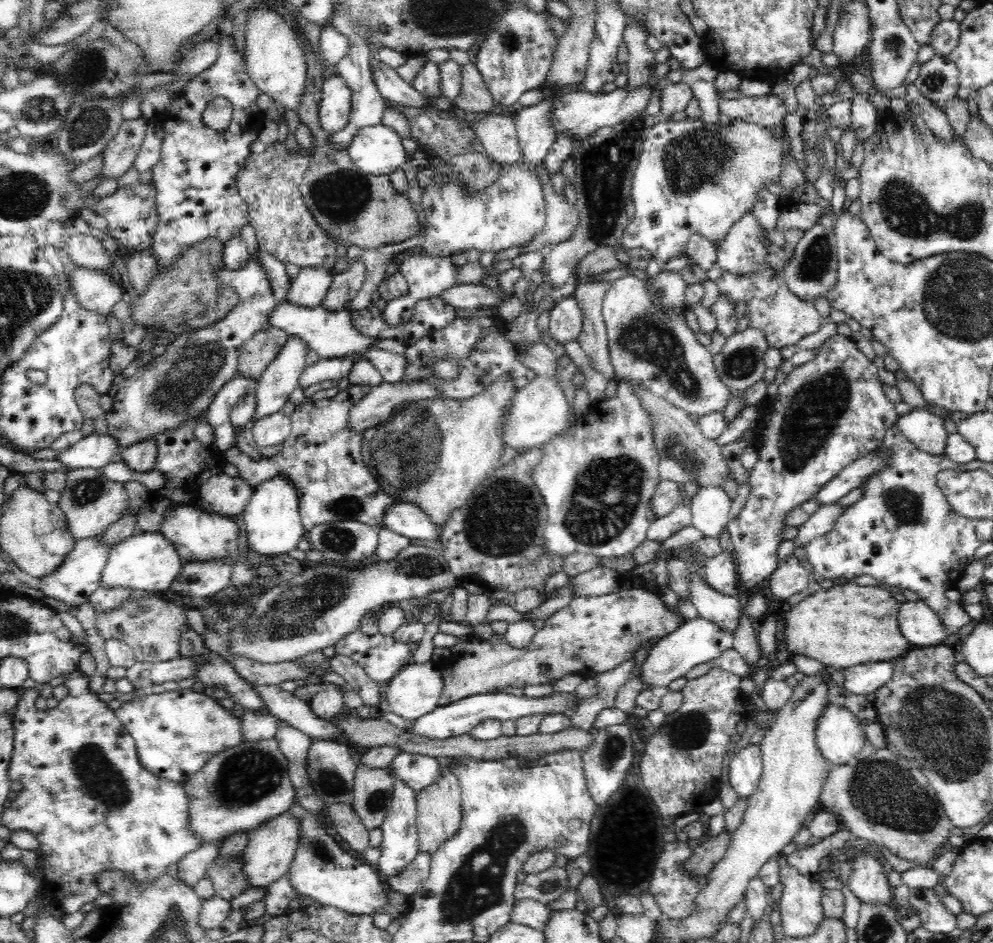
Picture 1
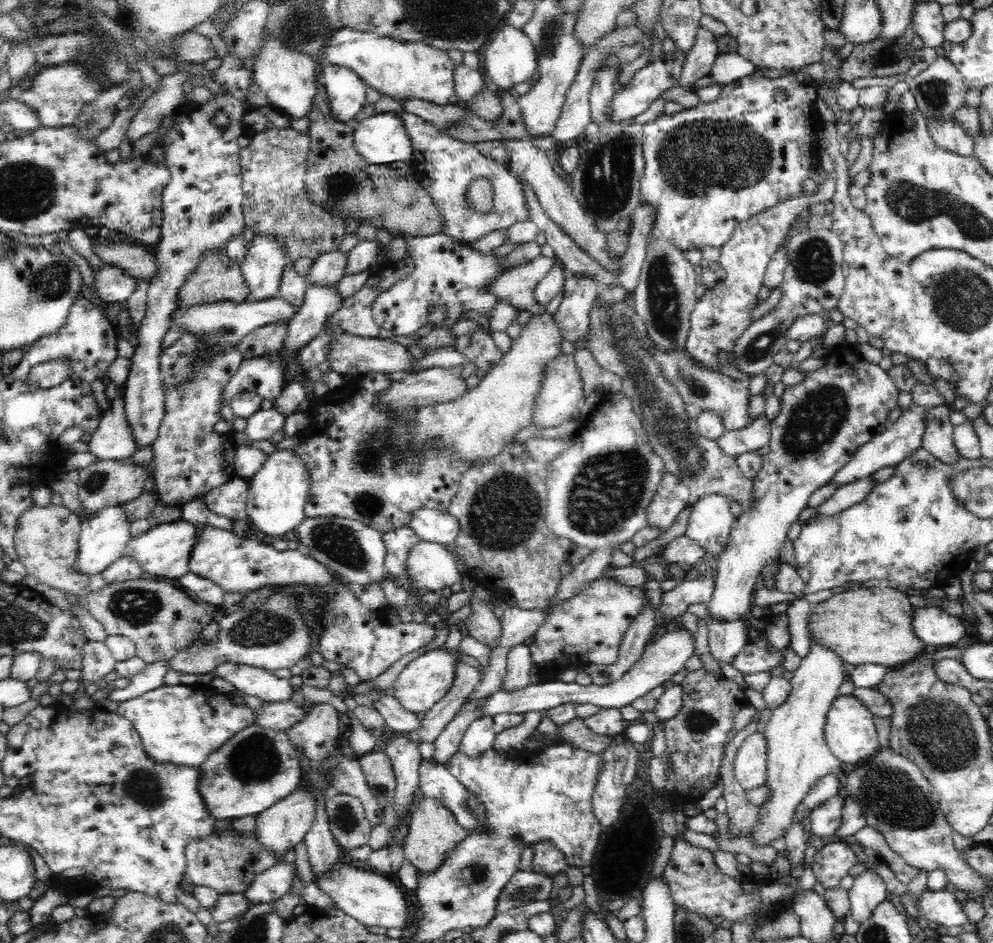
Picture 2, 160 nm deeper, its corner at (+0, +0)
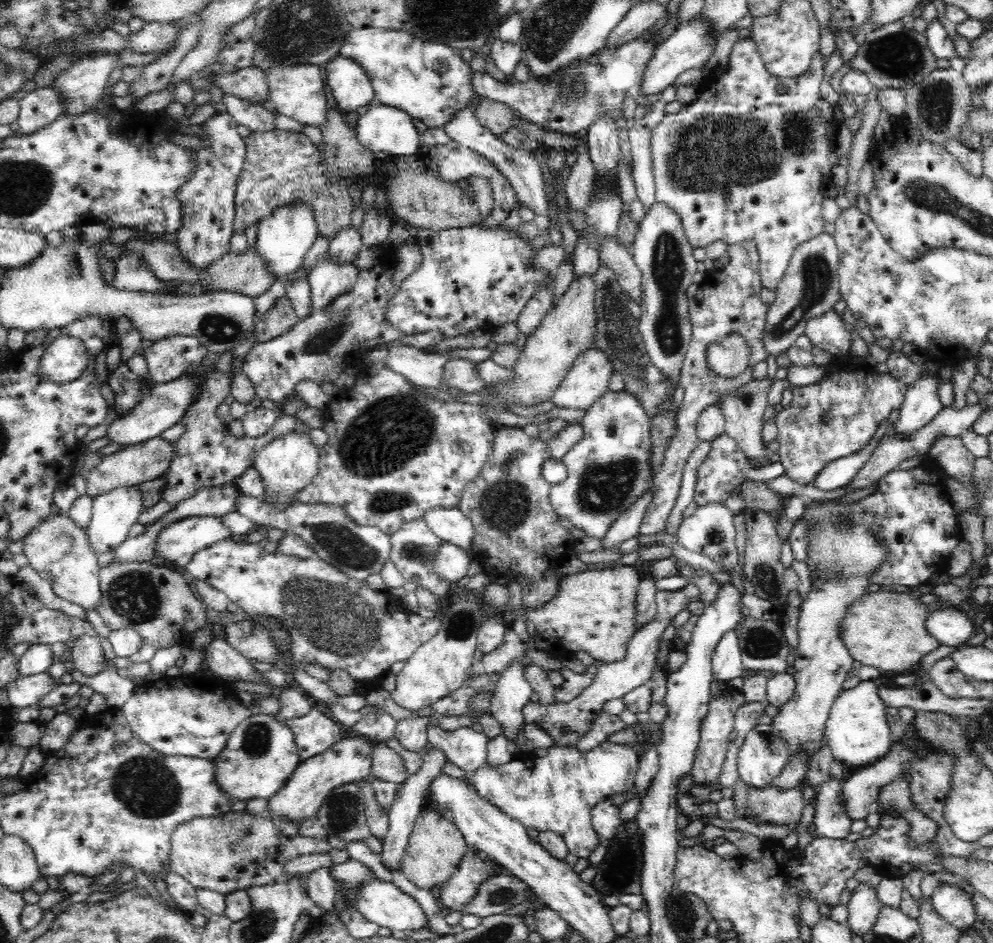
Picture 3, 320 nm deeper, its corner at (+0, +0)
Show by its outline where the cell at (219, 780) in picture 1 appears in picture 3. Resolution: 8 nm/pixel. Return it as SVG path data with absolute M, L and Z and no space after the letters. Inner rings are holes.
M268 713L252 714L232 731L224 750L215 759L216 781L220 789L228 794L233 802L250 802L254 798L270 800L288 781L292 772L300 766L301 762L294 733L292 733L292 729L288 728L288 725Z

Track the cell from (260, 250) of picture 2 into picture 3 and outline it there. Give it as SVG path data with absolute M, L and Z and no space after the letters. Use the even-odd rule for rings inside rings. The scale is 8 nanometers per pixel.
M304 201L288 203L273 210L272 214L257 224L257 227L257 240L254 249L266 261L266 268L273 274L275 281L284 275L294 274L300 269L307 250L318 237L318 223L316 223L314 209Z

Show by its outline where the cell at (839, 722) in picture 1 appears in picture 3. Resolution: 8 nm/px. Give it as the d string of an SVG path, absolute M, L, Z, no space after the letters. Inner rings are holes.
M860 681L854 688L843 689L833 702L824 730L834 759L855 771L876 763L888 754L894 741L886 717L887 708L874 681Z

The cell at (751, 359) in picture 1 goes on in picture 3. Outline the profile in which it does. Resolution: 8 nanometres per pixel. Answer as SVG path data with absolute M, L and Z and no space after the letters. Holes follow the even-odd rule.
M824 232L796 247L783 280L775 291L776 299L767 309L763 342L769 356L777 358L782 352L795 347L795 341L805 334L807 323L832 310L841 300L838 265L839 250L833 235Z

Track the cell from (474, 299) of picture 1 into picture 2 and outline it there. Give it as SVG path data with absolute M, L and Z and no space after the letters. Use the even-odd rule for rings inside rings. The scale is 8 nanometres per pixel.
M539 255L534 260L523 265L512 267L504 275L495 278L483 290L500 298L503 303L515 307L517 310L526 310L534 316L540 316L546 312L545 308L536 303L534 290L540 280L550 273L554 266L554 258Z

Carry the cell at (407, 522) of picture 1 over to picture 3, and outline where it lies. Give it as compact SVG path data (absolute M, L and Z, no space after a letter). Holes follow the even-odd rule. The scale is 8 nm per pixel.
M458 507L434 509L424 512L422 519L428 523L432 533L444 543L470 548L474 538L474 523Z

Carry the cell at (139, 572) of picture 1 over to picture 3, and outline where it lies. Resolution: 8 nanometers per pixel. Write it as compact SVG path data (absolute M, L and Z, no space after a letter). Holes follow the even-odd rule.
M188 517L166 526L156 540L155 553L176 567L187 566L198 551L231 536L221 517Z

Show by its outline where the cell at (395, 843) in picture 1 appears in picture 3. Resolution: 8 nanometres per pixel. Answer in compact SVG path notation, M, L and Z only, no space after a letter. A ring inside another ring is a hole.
M431 716L403 718L397 721L394 738L406 749L424 755L424 746L428 744L426 728L434 720Z

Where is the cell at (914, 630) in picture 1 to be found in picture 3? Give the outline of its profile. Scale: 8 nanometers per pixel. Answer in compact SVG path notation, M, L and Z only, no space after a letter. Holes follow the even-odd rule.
M946 607L932 610L926 618L926 629L940 645L954 647L970 642L976 634L976 626L960 609Z

